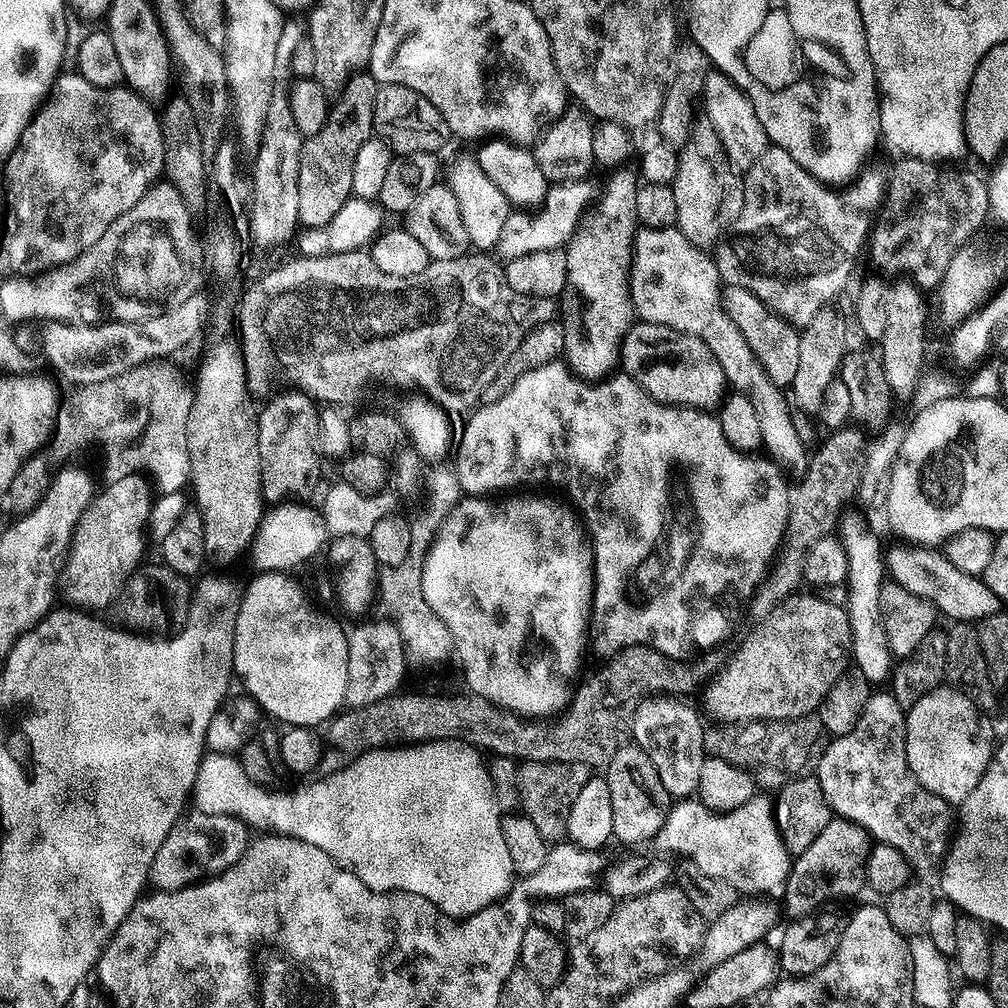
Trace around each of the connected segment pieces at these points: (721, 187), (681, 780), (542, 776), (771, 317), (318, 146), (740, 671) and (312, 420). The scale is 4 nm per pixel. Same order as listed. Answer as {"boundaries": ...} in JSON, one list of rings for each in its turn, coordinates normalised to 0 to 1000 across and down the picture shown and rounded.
{"boundaries":[[[[701,117],[691,118],[687,132],[673,151],[673,173],[665,184],[671,205],[670,225],[688,244],[699,248],[709,247],[722,224],[738,203],[738,180],[720,149],[712,129]]],[[[666,688],[643,690],[630,704],[627,717],[628,735],[649,756],[657,780],[661,780],[664,791],[683,792],[692,780],[692,768],[700,753],[698,736],[699,719],[690,705],[679,698],[679,694]]],[[[533,754],[517,757],[512,763],[512,782],[516,789],[515,805],[534,822],[538,831],[545,835],[556,835],[563,828],[565,800],[577,788],[577,782],[585,773],[585,763],[579,758],[539,758]]],[[[721,283],[716,290],[716,303],[722,311],[724,319],[736,329],[740,343],[748,351],[756,367],[773,385],[781,386],[788,379],[788,371],[792,368],[792,339],[794,329],[785,321],[779,320],[769,310],[765,310],[744,288],[736,288],[736,284]]],[[[354,73],[336,92],[337,104],[326,110],[315,133],[305,136],[300,145],[296,165],[296,216],[302,228],[323,226],[346,195],[351,181],[351,157],[359,149],[359,141],[371,135],[371,101],[378,84],[368,73]]],[[[794,590],[773,596],[767,602],[770,604],[735,637],[722,660],[701,676],[698,702],[706,716],[725,720],[805,710],[823,681],[837,670],[845,645],[840,606],[815,595],[812,592],[814,590]]],[[[282,387],[271,392],[263,401],[266,402],[257,406],[254,419],[262,495],[266,498],[282,498],[287,494],[306,494],[317,476],[319,459],[314,398],[302,388]]]]}

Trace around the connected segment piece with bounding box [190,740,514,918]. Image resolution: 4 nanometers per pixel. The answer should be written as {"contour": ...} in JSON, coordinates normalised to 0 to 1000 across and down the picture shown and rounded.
{"contour":[[[458,734],[372,742],[370,746],[346,753],[342,762],[318,774],[311,773],[306,776],[311,778],[295,786],[278,786],[273,790],[265,786],[265,781],[247,772],[233,749],[207,745],[198,754],[188,794],[191,799],[194,797],[194,806],[205,810],[233,810],[247,822],[269,822],[271,826],[295,829],[308,835],[308,839],[315,839],[335,859],[367,879],[367,883],[418,889],[446,910],[463,911],[497,896],[510,876],[506,846],[498,832],[498,807],[492,799],[481,755],[475,750],[473,743]]]}

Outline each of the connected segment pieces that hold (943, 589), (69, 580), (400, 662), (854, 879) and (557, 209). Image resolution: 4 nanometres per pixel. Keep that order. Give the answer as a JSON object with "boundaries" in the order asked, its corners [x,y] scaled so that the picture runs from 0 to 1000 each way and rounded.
{"boundaries":[[[[893,542],[880,545],[879,567],[888,578],[903,589],[921,596],[934,612],[941,611],[944,617],[971,617],[993,606],[992,594],[978,581],[975,574],[963,571],[940,557],[936,547],[925,542]]],[[[139,470],[125,472],[108,479],[100,488],[98,485],[92,491],[91,499],[76,517],[75,524],[71,527],[71,537],[65,548],[65,555],[62,560],[63,591],[72,604],[86,605],[91,609],[98,608],[98,603],[106,604],[118,591],[123,578],[138,564],[135,563],[143,552],[144,523],[153,497],[153,492],[147,489],[147,480],[142,474],[144,473]]],[[[383,614],[374,619],[361,619],[345,627],[345,652],[343,653],[343,692],[346,703],[366,702],[377,694],[394,689],[401,675],[403,656],[401,639],[396,625]]],[[[825,813],[819,823],[815,823],[815,827],[808,831],[808,836],[787,852],[780,878],[783,907],[805,910],[811,904],[809,901],[820,893],[829,893],[832,889],[851,888],[853,880],[856,882],[859,877],[857,856],[861,854],[866,836],[865,829],[855,819],[843,813]]],[[[575,181],[567,186],[545,186],[538,203],[540,215],[537,218],[527,218],[524,215],[527,213],[519,212],[514,208],[505,209],[502,220],[498,224],[498,232],[494,235],[490,247],[491,253],[497,259],[503,260],[510,256],[518,256],[518,252],[530,252],[534,248],[559,247],[564,236],[570,232],[575,215],[579,213],[588,197],[586,188],[582,187],[583,185],[582,182]]]]}

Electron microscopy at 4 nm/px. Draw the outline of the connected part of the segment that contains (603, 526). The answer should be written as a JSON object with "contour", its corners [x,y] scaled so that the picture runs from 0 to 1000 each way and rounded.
{"contour":[[[559,356],[548,357],[542,363],[534,363],[534,367],[518,371],[518,375],[514,375],[510,383],[506,383],[506,387],[498,391],[498,395],[494,395],[494,399],[477,400],[461,417],[464,418],[460,421],[460,430],[457,433],[455,430],[454,439],[450,444],[450,469],[457,478],[460,490],[480,494],[488,490],[484,488],[499,489],[501,486],[515,485],[512,484],[515,480],[540,480],[545,476],[550,483],[563,487],[563,495],[581,517],[581,527],[587,537],[587,550],[591,554],[585,623],[589,628],[589,635],[591,631],[593,642],[604,643],[604,648],[610,649],[630,639],[641,639],[670,655],[683,655],[694,649],[689,647],[706,643],[725,629],[726,614],[729,613],[734,598],[747,594],[748,586],[758,574],[780,526],[784,484],[783,481],[778,481],[779,473],[765,455],[750,456],[754,454],[734,449],[724,442],[724,438],[720,438],[720,431],[716,431],[713,416],[701,408],[654,401],[648,393],[641,392],[633,378],[622,371],[608,372],[598,381],[578,379],[567,373],[566,366]]]}

